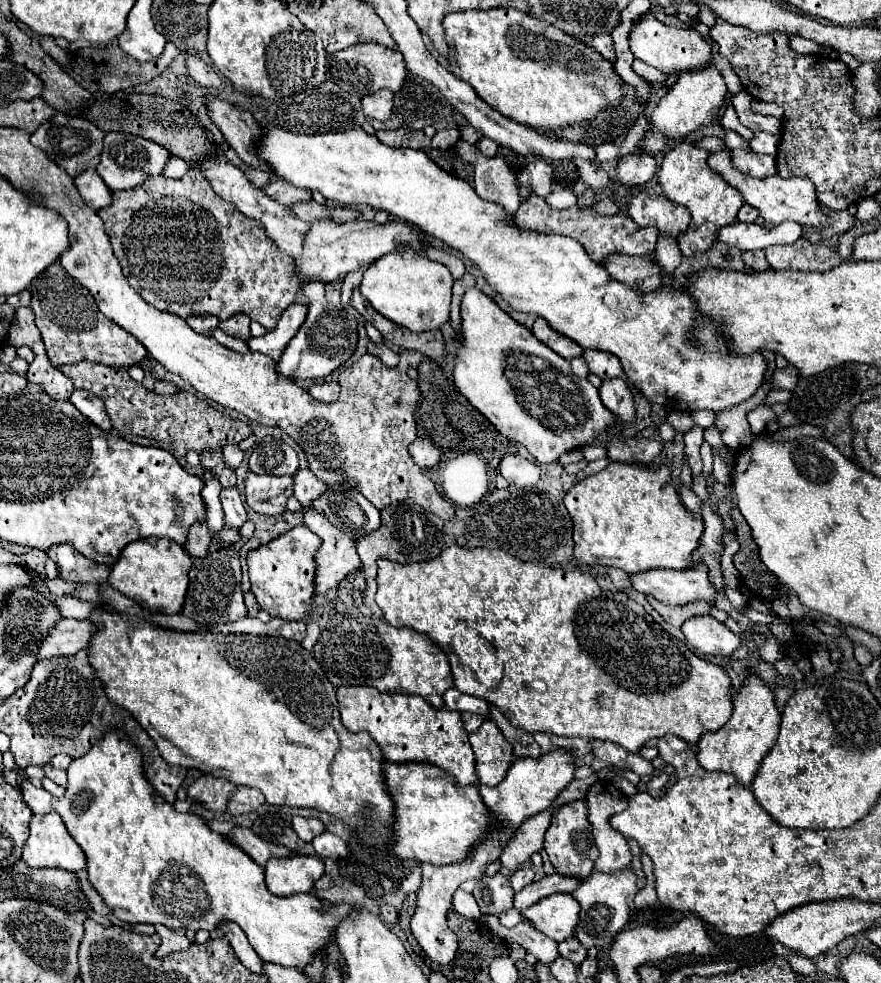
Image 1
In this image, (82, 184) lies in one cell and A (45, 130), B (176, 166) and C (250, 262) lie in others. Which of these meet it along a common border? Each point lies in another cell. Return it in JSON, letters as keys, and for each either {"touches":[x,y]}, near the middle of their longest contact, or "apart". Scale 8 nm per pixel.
{"A":{"touches":[84,170]},"B":"apart","C":{"touches":[109,203]}}

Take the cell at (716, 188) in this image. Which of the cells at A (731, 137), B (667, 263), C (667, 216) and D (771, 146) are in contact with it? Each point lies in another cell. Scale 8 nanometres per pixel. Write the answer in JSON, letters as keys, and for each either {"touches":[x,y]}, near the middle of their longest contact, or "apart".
{"A":"apart","B":{"touches":[679,248]},"C":{"touches":[682,206]},"D":"apart"}

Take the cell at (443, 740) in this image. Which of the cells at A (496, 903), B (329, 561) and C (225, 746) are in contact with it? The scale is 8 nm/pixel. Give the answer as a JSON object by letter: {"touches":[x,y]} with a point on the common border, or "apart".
{"A":"apart","B":"apart","C":{"touches":[358,731]}}

